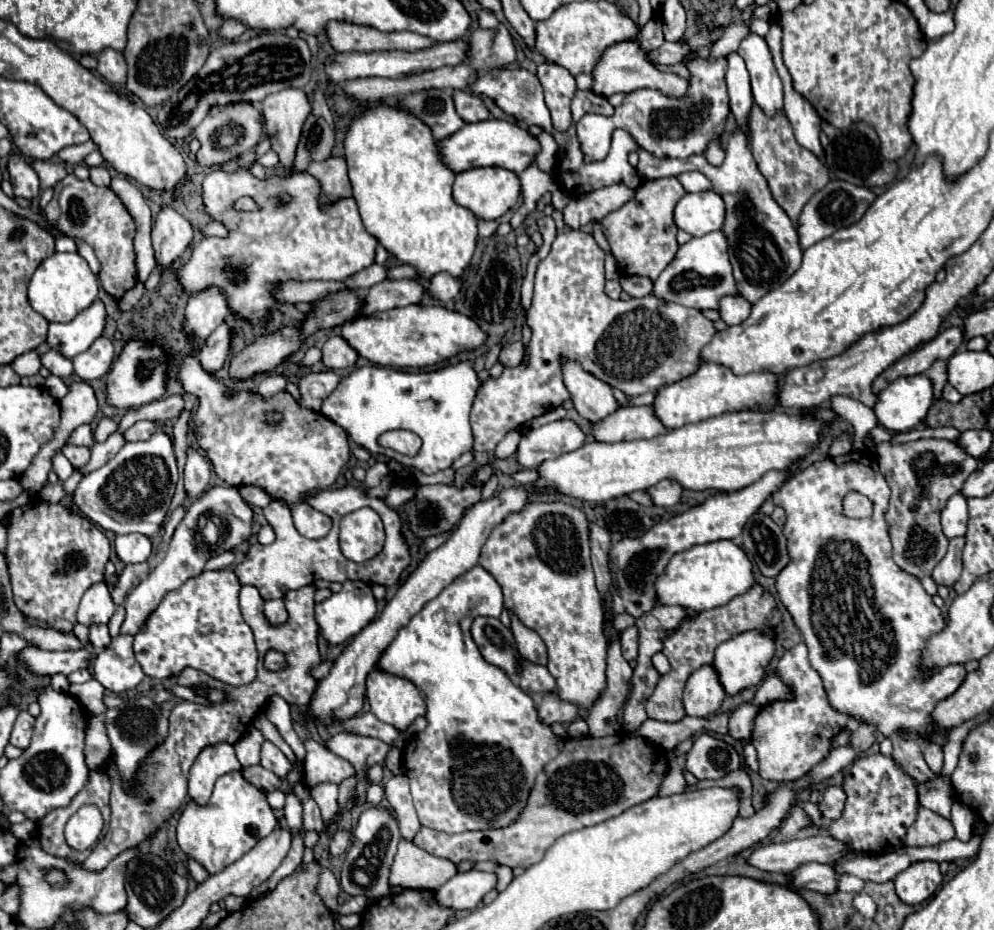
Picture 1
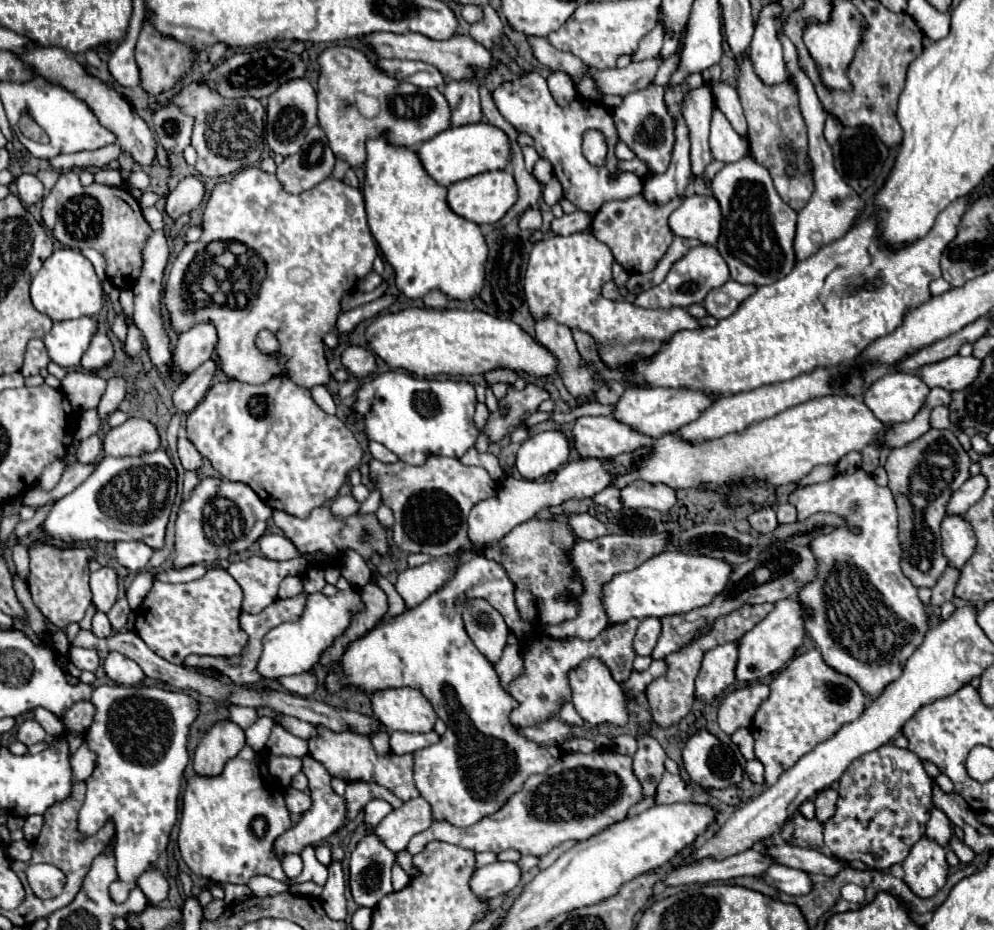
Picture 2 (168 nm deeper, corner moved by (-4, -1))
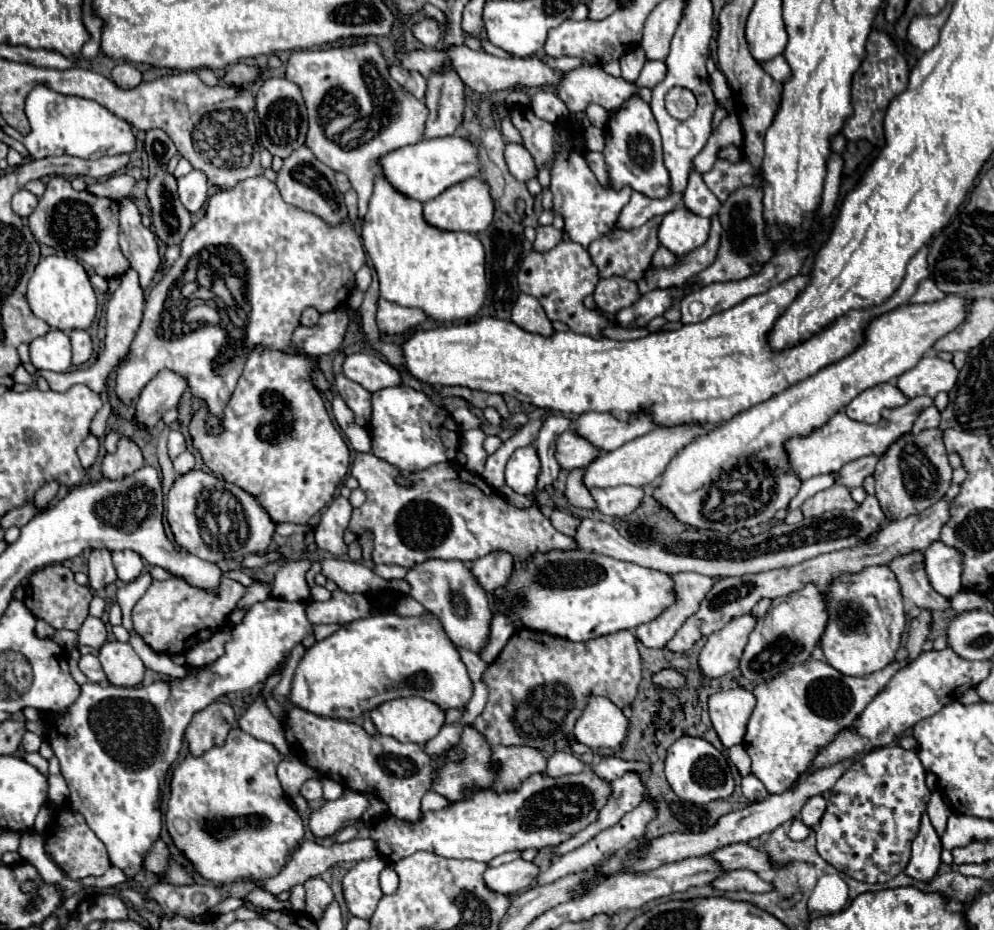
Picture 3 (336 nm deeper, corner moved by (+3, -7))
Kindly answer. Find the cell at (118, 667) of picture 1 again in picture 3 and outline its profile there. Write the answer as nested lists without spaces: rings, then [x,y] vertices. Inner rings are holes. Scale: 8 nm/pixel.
[[[105,642],[99,650],[99,660],[107,680],[115,686],[139,686],[145,676],[145,664],[135,654],[131,644]]]

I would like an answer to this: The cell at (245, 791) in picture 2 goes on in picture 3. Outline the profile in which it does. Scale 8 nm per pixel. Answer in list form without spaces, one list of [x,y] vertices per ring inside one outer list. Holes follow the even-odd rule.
[[[233,728],[223,746],[213,746],[197,758],[187,754],[173,770],[165,824],[175,846],[195,864],[203,878],[211,882],[269,878],[271,874],[279,874],[279,870],[287,864],[289,854],[293,854],[297,844],[303,840],[305,824],[291,806],[291,800],[285,796],[275,774],[281,758],[285,756],[281,756],[271,744],[255,740],[241,728]]]

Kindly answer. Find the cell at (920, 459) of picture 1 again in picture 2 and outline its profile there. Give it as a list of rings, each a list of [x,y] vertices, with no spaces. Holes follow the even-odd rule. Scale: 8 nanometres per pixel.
[[[932,428],[918,440],[902,448],[892,448],[884,468],[888,472],[888,488],[898,504],[902,572],[916,588],[932,588],[948,566],[942,552],[940,524],[946,516],[950,496],[970,478],[970,456],[950,430]]]

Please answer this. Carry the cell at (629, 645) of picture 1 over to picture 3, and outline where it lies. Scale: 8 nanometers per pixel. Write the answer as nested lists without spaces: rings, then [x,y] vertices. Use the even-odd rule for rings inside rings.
[[[677,572],[671,574],[671,578],[675,584],[675,602],[667,606],[657,618],[647,624],[641,624],[635,630],[635,636],[647,648],[663,648],[677,634],[683,622],[699,610],[701,600],[715,584],[715,578],[697,572]]]

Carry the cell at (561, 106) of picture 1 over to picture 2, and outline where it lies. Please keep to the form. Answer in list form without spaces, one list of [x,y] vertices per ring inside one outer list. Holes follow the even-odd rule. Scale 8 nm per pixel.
[[[560,70],[552,72],[548,76],[548,88],[550,88],[556,104],[562,108],[566,108],[576,98],[576,84],[574,84],[572,76],[566,72],[560,72]]]

